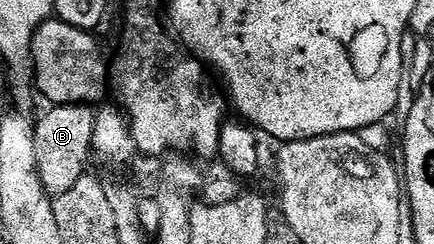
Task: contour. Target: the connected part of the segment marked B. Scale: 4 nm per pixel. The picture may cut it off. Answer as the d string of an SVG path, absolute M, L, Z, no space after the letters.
M72 104L72 105L57 105L55 107L49 108L49 113L41 119L40 122L35 122L34 125L34 136L36 138L36 170L38 175L42 179L42 187L48 193L48 196L55 199L63 195L64 192L70 191L72 187L86 174L86 170L89 168L88 156L94 153L94 148L92 146L92 140L94 139L94 127L96 126L96 113L94 112L93 106L91 104Z

